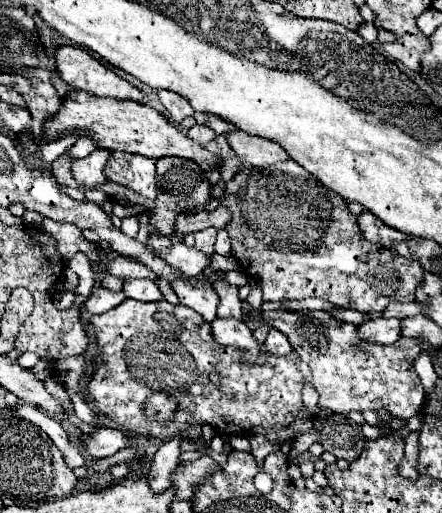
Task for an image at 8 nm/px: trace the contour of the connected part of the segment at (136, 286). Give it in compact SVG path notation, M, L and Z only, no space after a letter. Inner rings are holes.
M126 280L122 290L126 292L128 298L140 300L140 302L158 302L164 298L158 284L152 280Z

